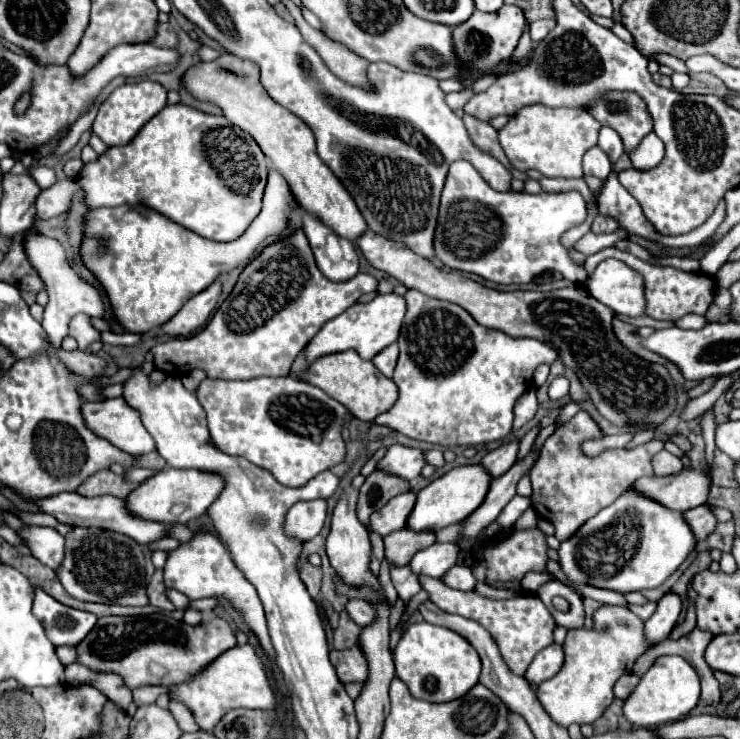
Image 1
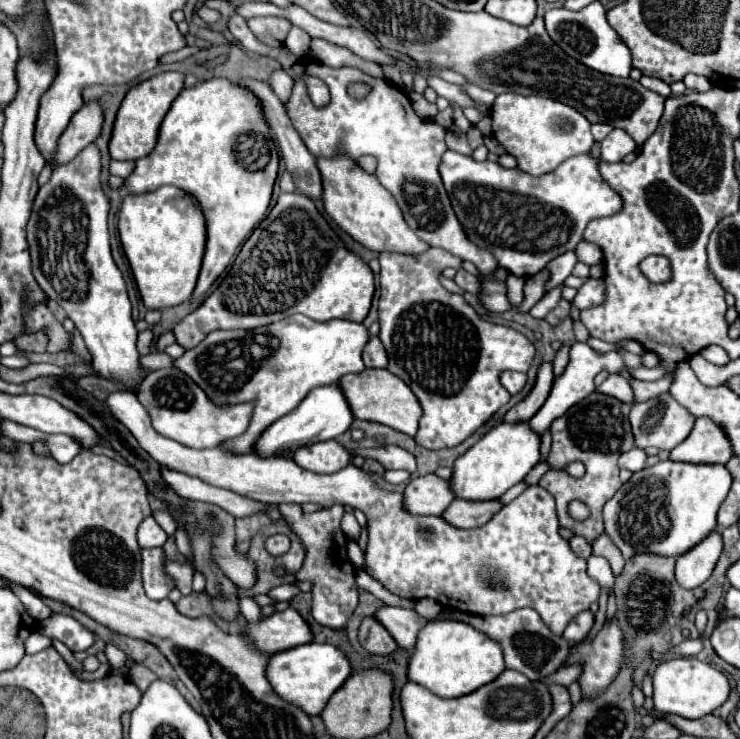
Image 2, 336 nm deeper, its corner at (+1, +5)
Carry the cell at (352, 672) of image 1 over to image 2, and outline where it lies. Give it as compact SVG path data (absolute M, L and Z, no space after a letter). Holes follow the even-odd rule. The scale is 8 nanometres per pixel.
M366 616L362 620L358 630L358 640L362 648L370 654L390 654L398 648L398 644L392 640L388 630L382 628L382 624L378 624L372 616Z

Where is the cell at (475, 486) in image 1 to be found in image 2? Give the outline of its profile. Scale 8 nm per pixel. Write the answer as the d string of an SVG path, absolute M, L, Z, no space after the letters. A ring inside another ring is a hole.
M498 424L488 434L484 434L466 454L462 454L452 468L450 488L456 498L462 500L496 500L508 488L522 482L522 478L538 464L540 458L540 438L528 426L520 424Z

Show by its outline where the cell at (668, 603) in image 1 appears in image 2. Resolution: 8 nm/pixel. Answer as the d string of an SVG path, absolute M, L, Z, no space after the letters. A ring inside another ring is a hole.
M714 530L710 536L706 536L706 540L696 544L696 548L676 558L676 570L674 570L676 582L686 590L704 584L710 578L720 558L720 552L722 552L722 538Z

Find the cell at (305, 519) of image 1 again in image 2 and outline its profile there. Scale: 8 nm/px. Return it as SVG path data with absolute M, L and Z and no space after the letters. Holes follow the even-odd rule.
M276 534L276 536L270 536L266 540L266 550L272 556L282 556L284 552L288 552L288 548L290 548L290 538L284 534Z

